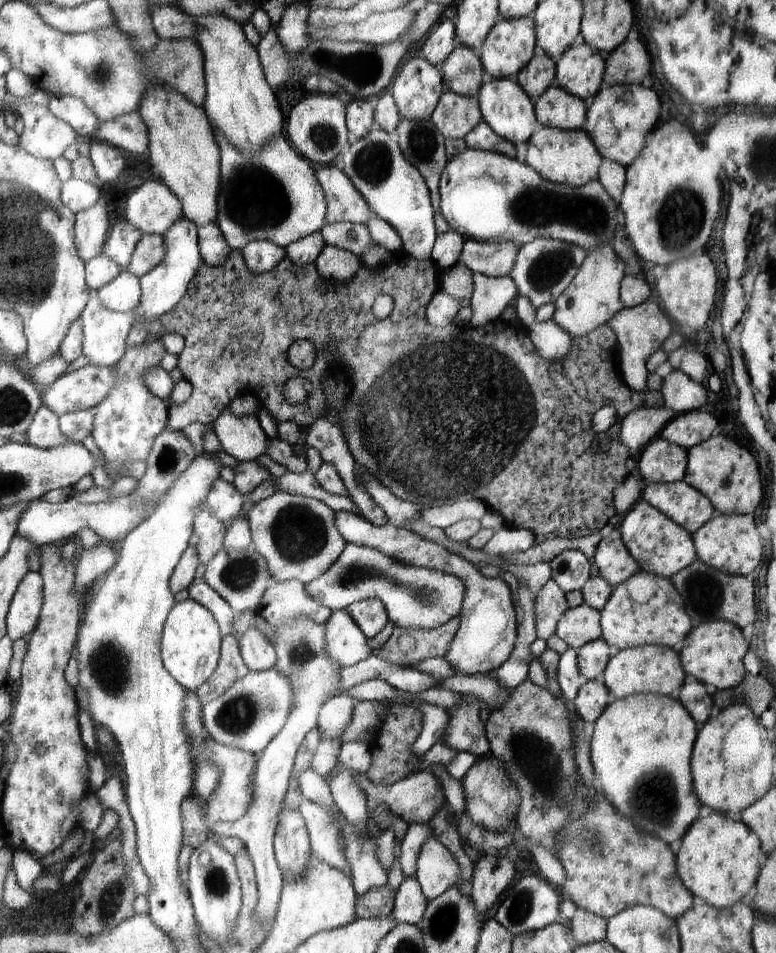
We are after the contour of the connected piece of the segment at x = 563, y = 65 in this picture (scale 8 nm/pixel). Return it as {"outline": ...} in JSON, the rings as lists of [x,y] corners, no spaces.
{"outline":[[[579,40],[556,63],[555,77],[571,95],[589,103],[601,89],[605,56]]]}

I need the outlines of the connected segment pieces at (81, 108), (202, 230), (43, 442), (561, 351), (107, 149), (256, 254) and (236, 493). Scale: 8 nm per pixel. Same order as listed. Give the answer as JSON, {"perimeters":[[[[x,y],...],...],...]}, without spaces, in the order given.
{"perimeters":[[[[52,94],[48,107],[56,118],[64,120],[74,129],[79,139],[87,141],[98,126],[99,118],[76,96]]],[[[214,222],[197,227],[198,248],[203,262],[208,266],[222,266],[230,256],[230,245],[226,242],[222,231]]],[[[44,405],[33,416],[32,426],[29,427],[26,435],[28,435],[28,444],[43,449],[68,442],[68,438],[61,432],[60,418],[57,413],[50,412],[50,409]]],[[[554,320],[534,321],[529,324],[528,334],[536,352],[548,360],[564,358],[566,351],[572,346],[572,337],[564,332]]],[[[90,141],[90,153],[96,176],[104,184],[116,184],[124,170],[126,170],[126,158],[118,147],[106,144],[105,142]]],[[[250,241],[243,249],[245,266],[254,274],[262,274],[272,270],[285,256],[285,248],[270,242]]],[[[219,476],[212,480],[206,502],[218,520],[230,522],[242,512],[246,497],[236,487]]]]}

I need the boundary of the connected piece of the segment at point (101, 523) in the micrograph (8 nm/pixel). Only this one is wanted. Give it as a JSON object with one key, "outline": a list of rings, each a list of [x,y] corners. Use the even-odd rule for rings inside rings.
{"outline":[[[119,496],[110,502],[96,504],[82,504],[80,499],[68,499],[64,502],[48,503],[38,499],[28,504],[26,512],[22,515],[21,522],[18,523],[16,536],[28,536],[34,540],[38,547],[48,546],[48,544],[57,544],[60,540],[66,540],[69,537],[76,538],[78,530],[90,528],[104,542],[119,543],[128,534],[130,534],[142,520],[146,520],[156,506],[148,506],[142,502],[134,502],[130,496]]]}

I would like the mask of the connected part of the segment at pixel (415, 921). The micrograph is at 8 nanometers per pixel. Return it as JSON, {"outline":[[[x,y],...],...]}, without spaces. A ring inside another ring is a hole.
{"outline":[[[414,875],[408,876],[404,878],[396,890],[391,915],[394,916],[396,923],[418,925],[422,920],[427,904],[428,900],[416,877]]]}

